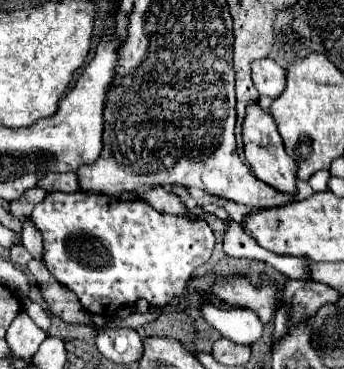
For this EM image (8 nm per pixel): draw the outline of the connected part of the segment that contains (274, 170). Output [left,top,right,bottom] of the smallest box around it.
[243,103,297,193]

